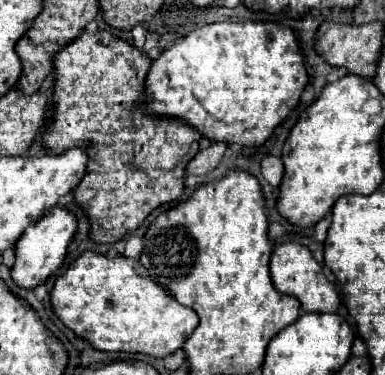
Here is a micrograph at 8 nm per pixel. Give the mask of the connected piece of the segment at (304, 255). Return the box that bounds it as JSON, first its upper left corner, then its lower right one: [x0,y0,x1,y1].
[270,242,340,312]

